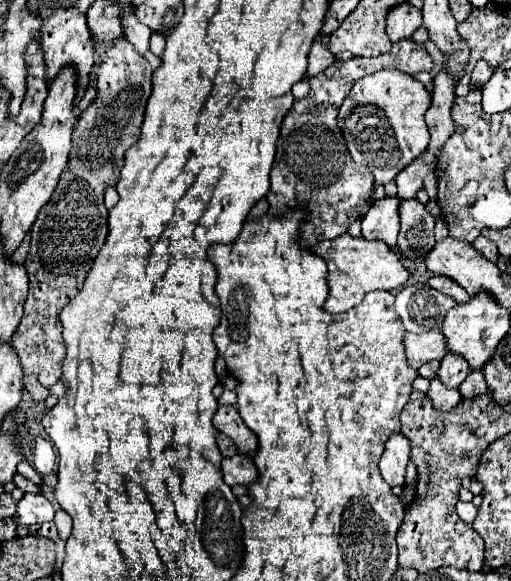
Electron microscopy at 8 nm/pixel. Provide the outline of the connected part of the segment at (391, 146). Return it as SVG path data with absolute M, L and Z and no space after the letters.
M378 71L354 83L338 111L338 127L344 135L348 151L358 165L374 173L378 185L392 181L412 159L424 153L430 133L424 113L430 107L430 93L408 73Z

